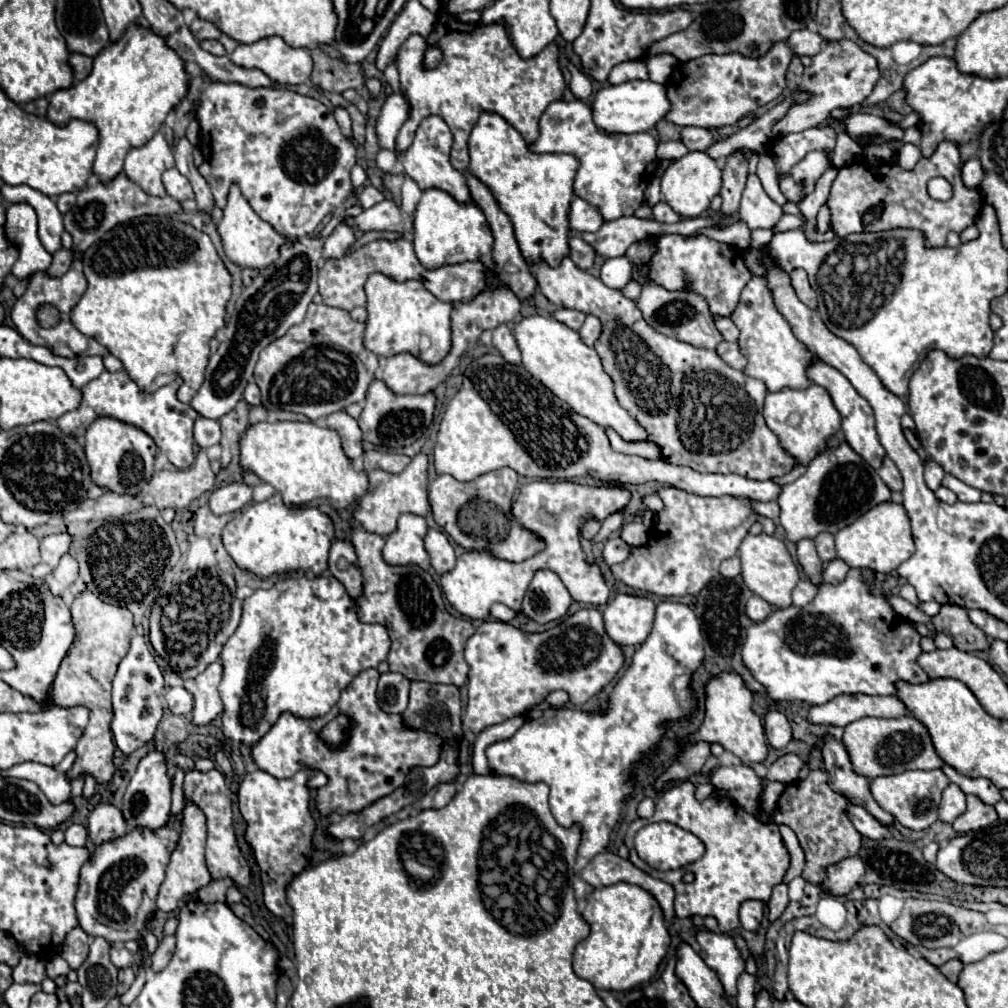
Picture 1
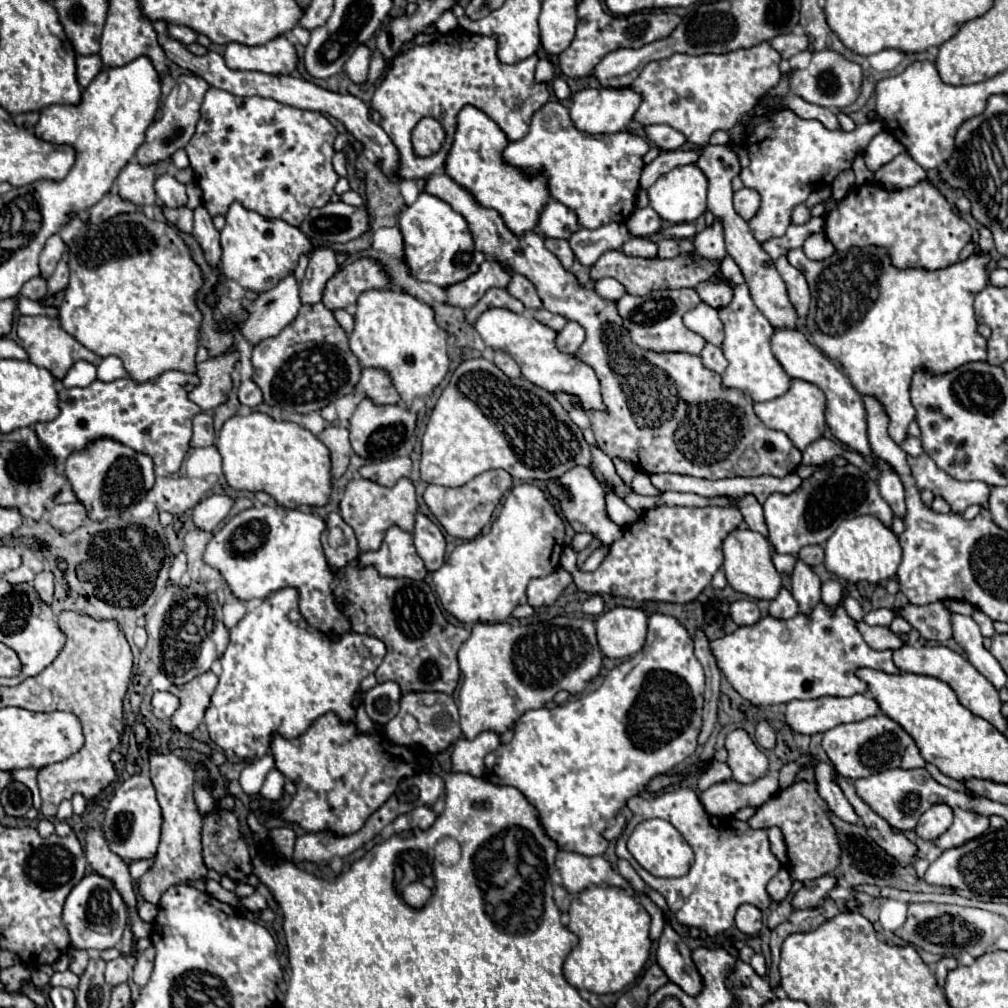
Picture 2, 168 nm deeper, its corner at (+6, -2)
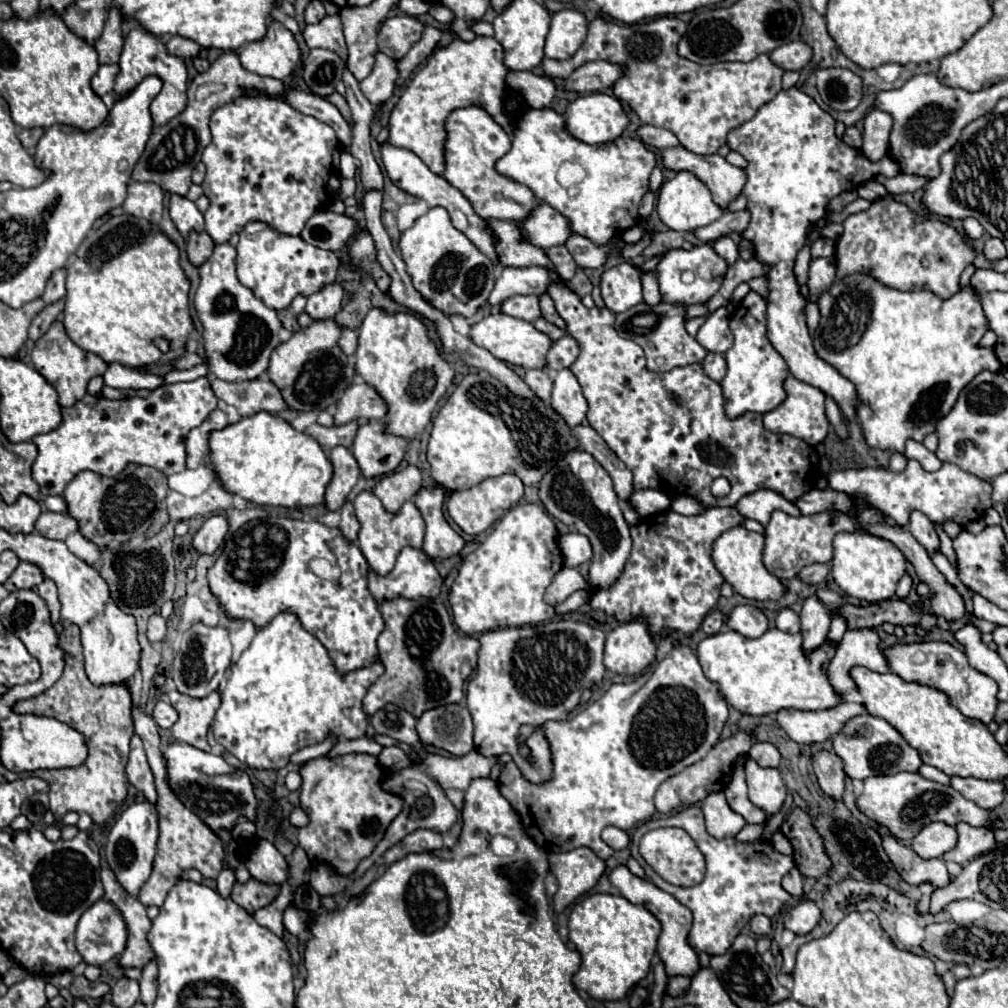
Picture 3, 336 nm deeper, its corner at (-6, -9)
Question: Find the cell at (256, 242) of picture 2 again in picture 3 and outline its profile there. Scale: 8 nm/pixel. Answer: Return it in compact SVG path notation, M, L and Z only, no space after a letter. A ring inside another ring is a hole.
M249 221L239 233L237 277L271 309L285 309L295 295L311 295L325 283L333 283L337 267L339 259L333 251L309 245L301 237L277 233L263 221Z

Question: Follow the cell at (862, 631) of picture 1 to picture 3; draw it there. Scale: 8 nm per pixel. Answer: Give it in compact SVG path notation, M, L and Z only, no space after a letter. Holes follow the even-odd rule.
M777 627L757 639L747 639L735 631L705 637L697 647L703 673L719 683L729 705L745 715L767 715L779 709L831 709L843 699L827 679L827 667L839 643L825 641L811 653L803 649L801 633L783 633Z

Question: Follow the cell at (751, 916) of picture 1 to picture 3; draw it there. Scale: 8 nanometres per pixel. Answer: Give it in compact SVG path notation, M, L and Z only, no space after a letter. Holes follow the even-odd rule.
M755 915L755 917L751 917L749 925L751 925L751 931L753 931L757 937L769 937L769 935L773 933L773 929L771 929L771 919L765 917L765 915Z

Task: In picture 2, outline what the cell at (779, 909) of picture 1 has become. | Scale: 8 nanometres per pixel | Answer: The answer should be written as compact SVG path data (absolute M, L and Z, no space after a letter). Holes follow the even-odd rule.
M781 866L781 870L769 880L767 892L775 902L781 902L789 894L789 890L791 890L791 876L789 876L789 870Z

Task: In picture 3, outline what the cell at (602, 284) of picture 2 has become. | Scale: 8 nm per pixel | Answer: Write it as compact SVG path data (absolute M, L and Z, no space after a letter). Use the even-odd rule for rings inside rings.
M621 263L611 267L601 277L601 295L613 313L621 313L641 303L641 279L637 267L629 263Z

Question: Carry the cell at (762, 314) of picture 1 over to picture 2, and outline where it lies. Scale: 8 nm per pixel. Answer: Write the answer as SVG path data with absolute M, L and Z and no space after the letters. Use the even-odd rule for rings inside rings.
M739 284L733 290L735 294L733 294L731 304L725 308L719 308L719 318L725 326L725 340L721 344L721 350L729 362L729 366L721 374L723 378L721 386L747 392L753 398L753 402L767 402L785 394L789 390L791 378L785 374L785 370L781 368L781 364L771 352L769 338L773 334L773 326L751 302L747 284Z

